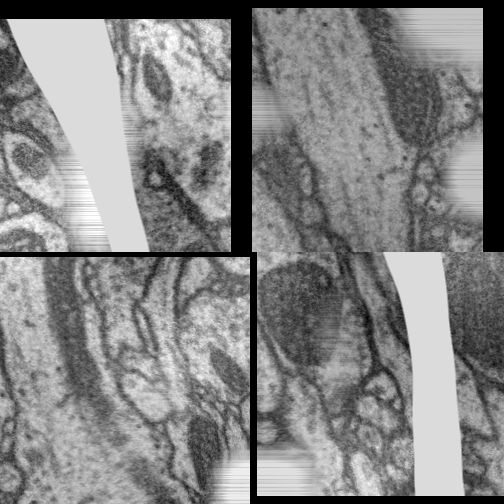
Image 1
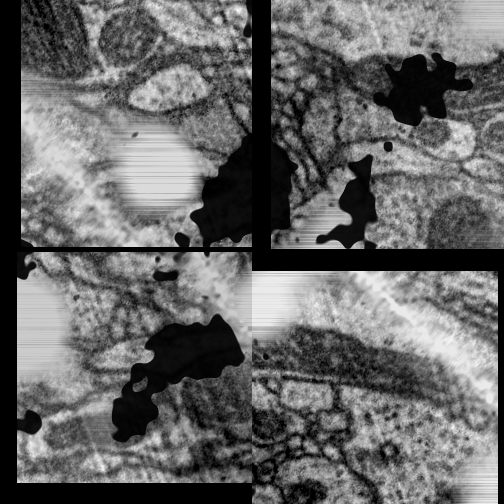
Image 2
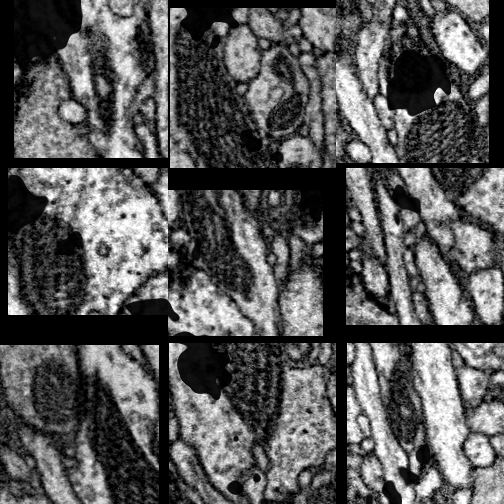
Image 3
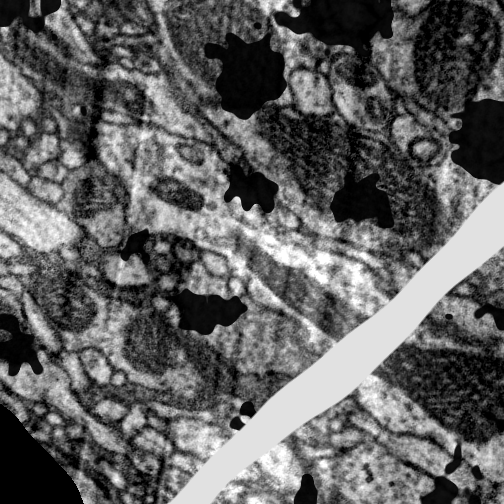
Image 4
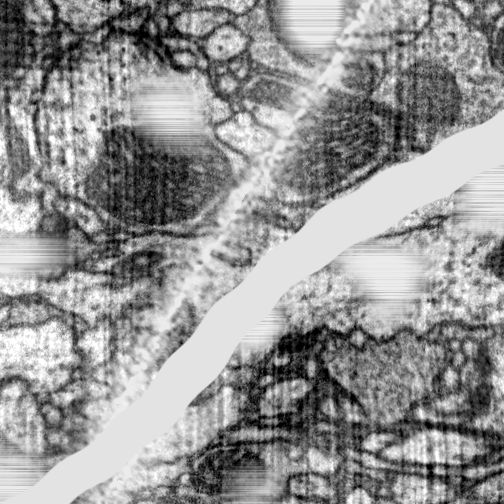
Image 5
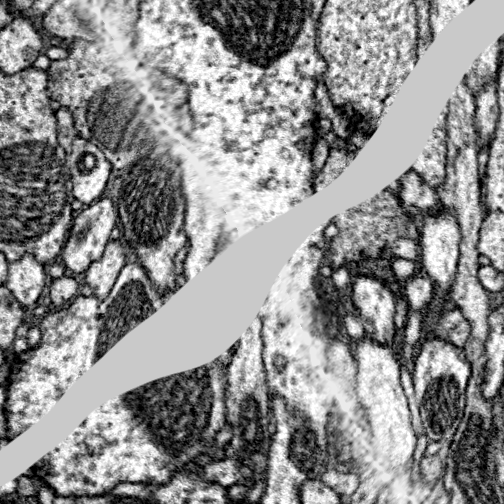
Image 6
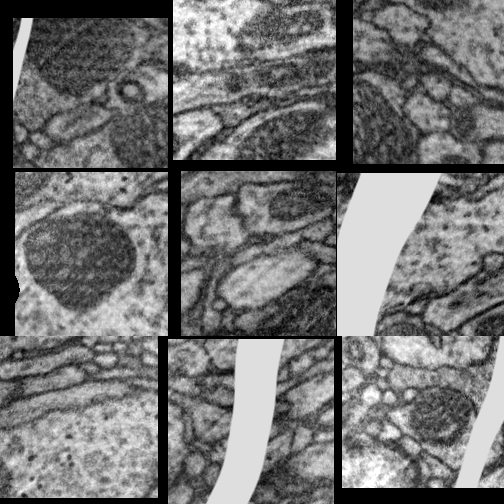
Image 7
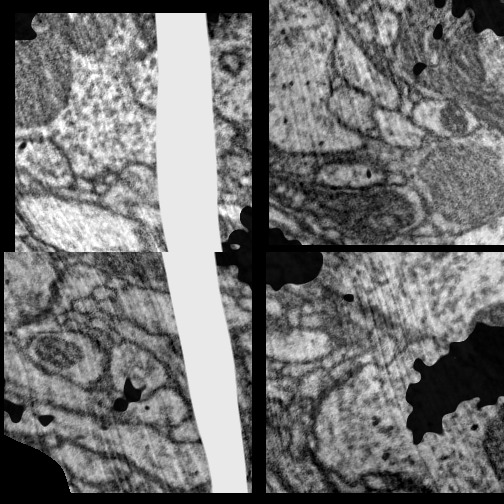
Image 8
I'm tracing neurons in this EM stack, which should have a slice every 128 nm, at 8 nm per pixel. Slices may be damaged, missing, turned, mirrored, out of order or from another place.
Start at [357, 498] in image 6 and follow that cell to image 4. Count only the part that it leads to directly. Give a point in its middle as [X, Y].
[56, 171]

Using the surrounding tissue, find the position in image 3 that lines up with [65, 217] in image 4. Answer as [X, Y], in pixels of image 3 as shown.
[488, 491]

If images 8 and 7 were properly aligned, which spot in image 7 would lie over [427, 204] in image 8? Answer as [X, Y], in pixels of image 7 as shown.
[436, 327]

